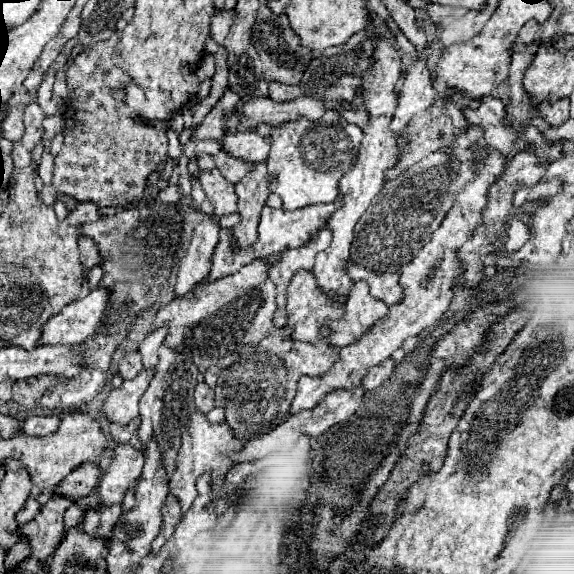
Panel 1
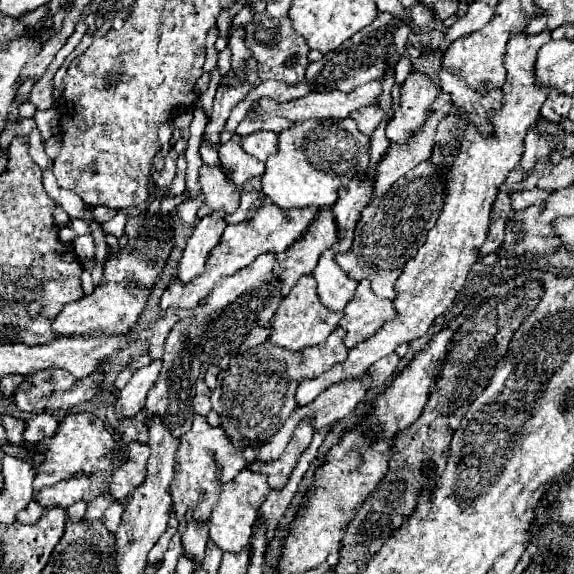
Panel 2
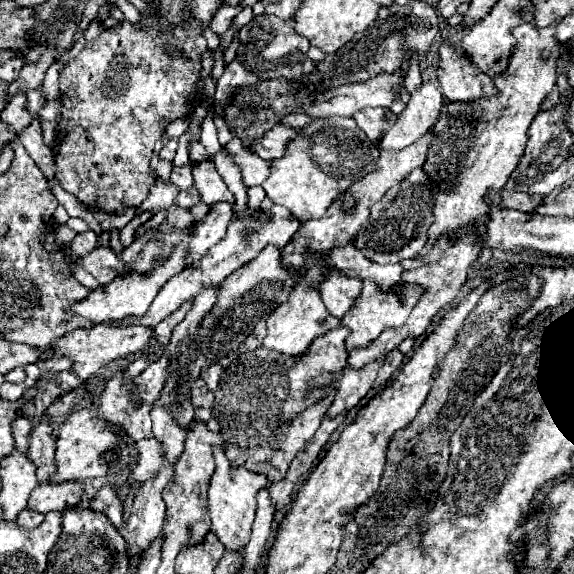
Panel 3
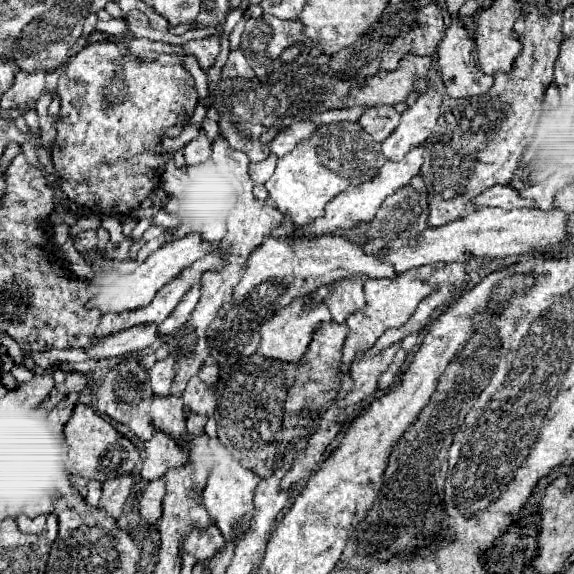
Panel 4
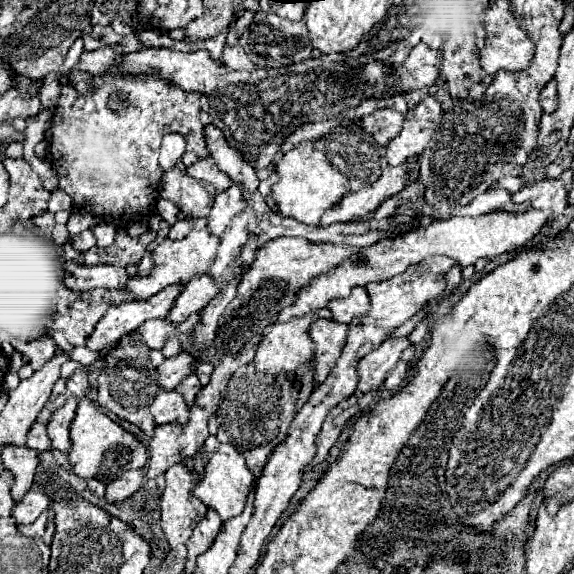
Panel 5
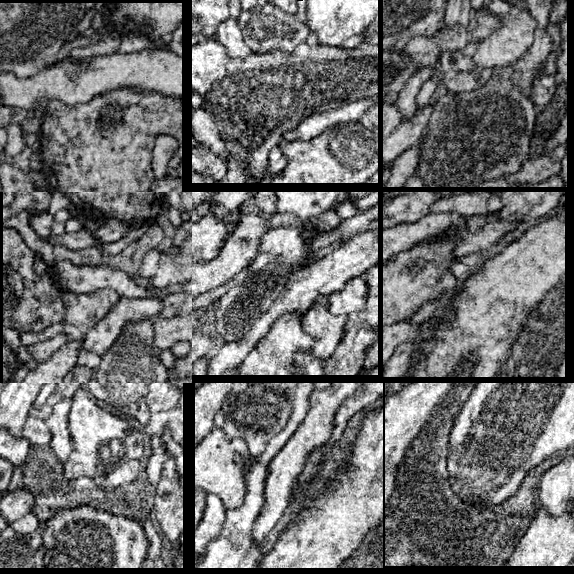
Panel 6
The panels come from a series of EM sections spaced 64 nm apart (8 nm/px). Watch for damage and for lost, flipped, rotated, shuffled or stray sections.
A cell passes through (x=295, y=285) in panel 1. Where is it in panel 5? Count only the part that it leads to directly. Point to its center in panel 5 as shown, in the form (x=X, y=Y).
(x=286, y=348)

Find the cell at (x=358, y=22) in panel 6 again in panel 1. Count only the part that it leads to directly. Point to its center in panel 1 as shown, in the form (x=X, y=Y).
(x=326, y=14)

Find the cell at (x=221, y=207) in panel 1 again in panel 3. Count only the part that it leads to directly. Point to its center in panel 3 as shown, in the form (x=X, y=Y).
(x=214, y=191)

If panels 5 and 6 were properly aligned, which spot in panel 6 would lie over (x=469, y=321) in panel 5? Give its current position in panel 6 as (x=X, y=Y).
(x=460, y=314)

